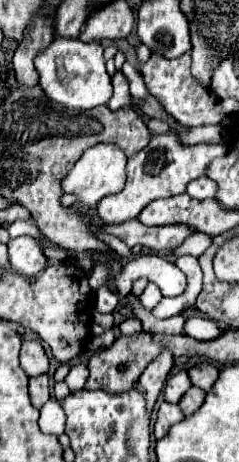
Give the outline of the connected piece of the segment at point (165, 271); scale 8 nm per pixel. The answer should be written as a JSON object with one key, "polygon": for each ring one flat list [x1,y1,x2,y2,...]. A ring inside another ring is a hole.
{"polygon":[[140,257,130,261,114,277,120,299,130,293,132,283,140,277,148,277,152,283,156,283,162,291,162,297,176,297,186,289,186,275,174,263,168,263,164,257]]}

